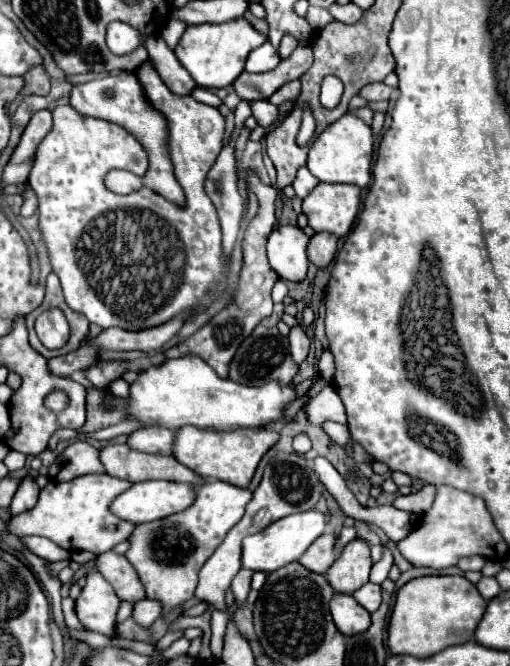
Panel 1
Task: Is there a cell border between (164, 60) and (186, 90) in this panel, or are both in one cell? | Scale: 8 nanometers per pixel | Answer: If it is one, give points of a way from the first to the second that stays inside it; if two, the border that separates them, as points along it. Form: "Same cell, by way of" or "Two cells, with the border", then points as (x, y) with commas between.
Same cell, by way of (181, 90)

